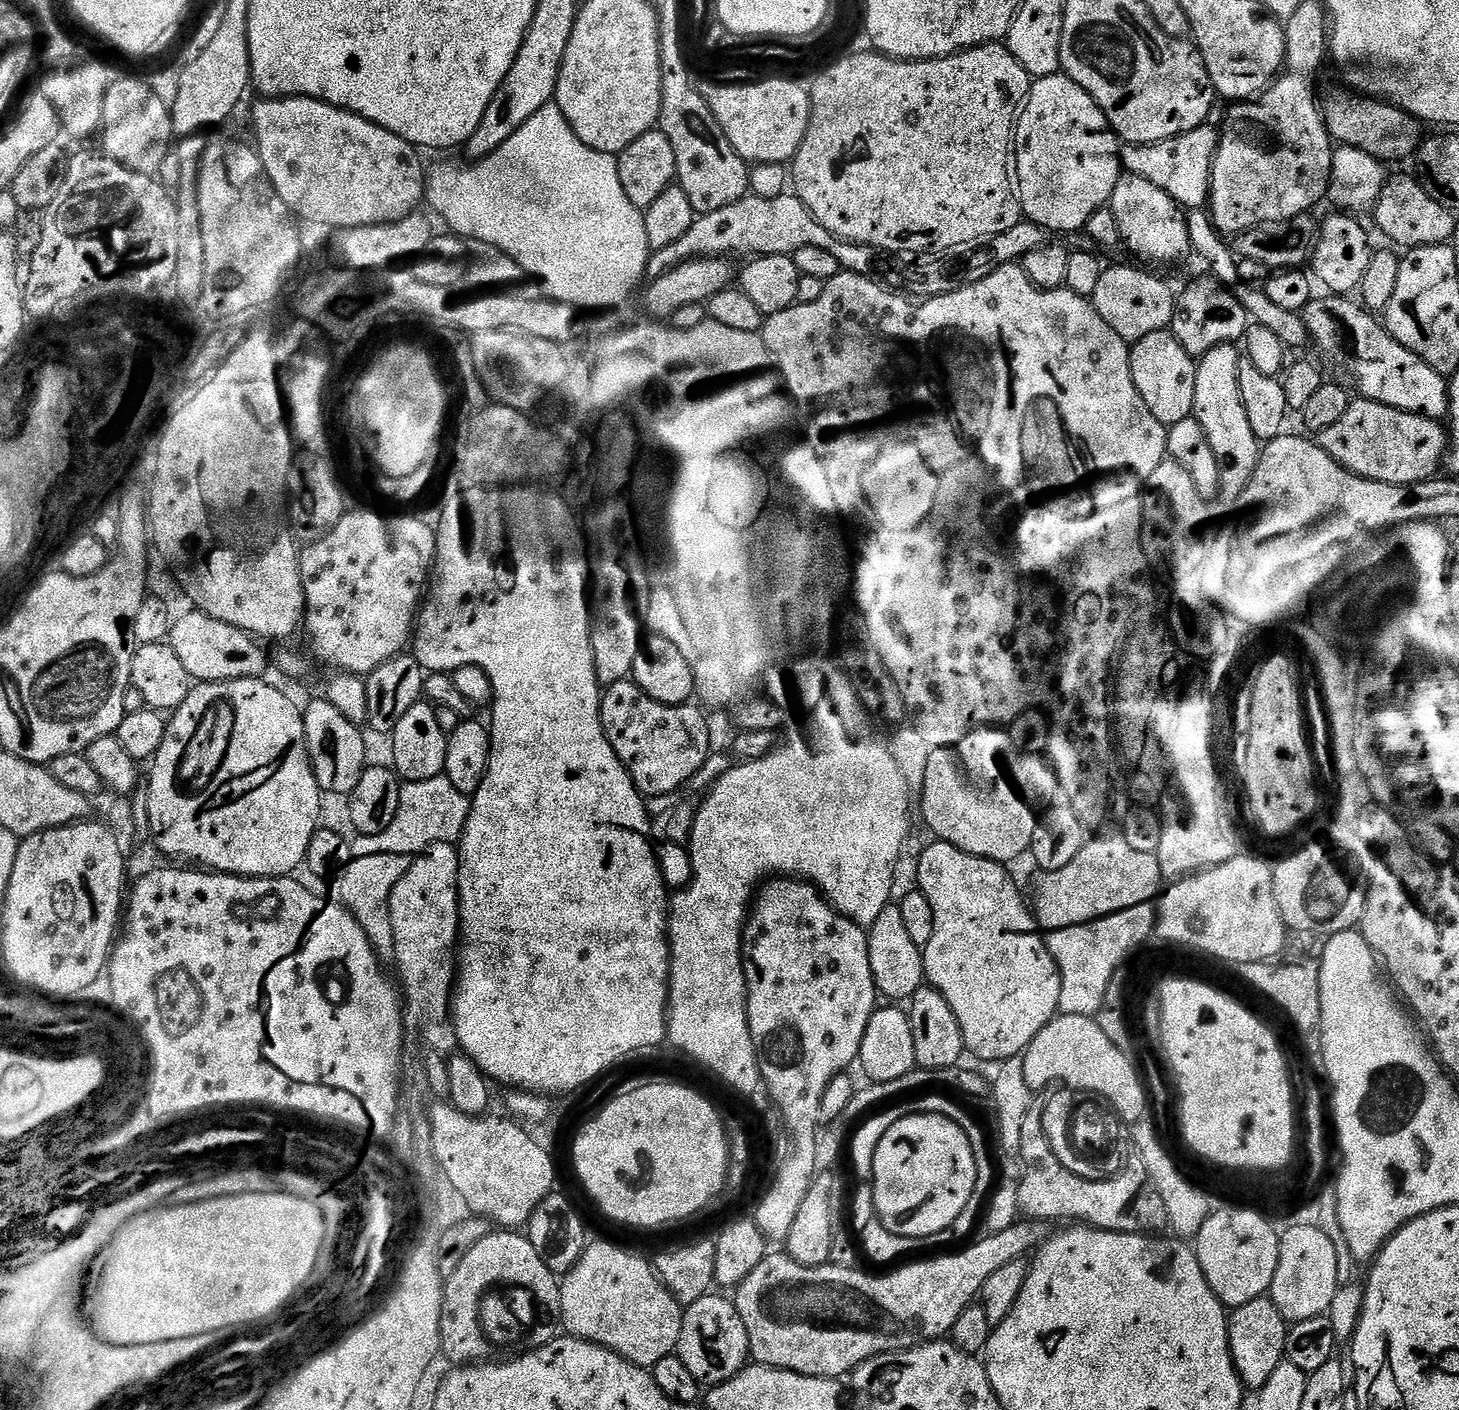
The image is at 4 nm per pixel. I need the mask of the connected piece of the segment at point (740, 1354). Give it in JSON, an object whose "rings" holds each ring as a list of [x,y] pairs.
{"rings":[[[709,1294],[683,1309],[684,1321],[678,1355],[686,1362],[690,1374],[702,1386],[721,1384],[738,1374],[749,1363],[746,1326],[738,1314],[735,1303],[724,1296]]]}

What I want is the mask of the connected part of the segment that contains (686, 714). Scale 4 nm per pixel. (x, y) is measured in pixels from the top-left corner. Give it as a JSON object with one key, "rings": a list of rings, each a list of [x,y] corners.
{"rings":[[[631,679],[607,685],[600,698],[602,730],[641,796],[668,796],[704,768],[712,748],[708,720],[695,703],[663,704],[650,698]]]}

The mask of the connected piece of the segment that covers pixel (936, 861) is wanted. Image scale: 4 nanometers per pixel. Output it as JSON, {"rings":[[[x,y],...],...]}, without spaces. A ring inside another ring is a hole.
{"rings":[[[932,842],[932,845],[920,856],[920,861],[916,864],[916,880],[918,890],[930,902],[930,910],[934,910],[934,934],[930,934],[930,942],[922,950],[924,957],[924,979],[934,990],[946,998],[950,1010],[954,1010],[954,1018],[958,1018],[958,1026],[962,1030],[964,1047],[969,1053],[973,1052],[980,1060],[995,1060],[1001,1062],[1006,1059],[1014,1058],[1015,1055],[1023,1054],[1034,1042],[1034,1038],[1052,1020],[1056,1019],[1059,1011],[1059,994],[1062,992],[1062,978],[1056,962],[1048,952],[1045,944],[1045,937],[1038,931],[1036,918],[1031,907],[1024,905],[1024,900],[1020,897],[1020,892],[1016,889],[1014,881],[1008,877],[1008,872],[1003,863],[995,860],[987,860],[981,856],[971,856],[958,846],[945,844],[943,842]]]}

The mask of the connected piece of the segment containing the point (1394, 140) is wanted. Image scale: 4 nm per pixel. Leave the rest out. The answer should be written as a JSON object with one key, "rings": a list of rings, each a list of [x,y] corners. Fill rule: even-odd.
{"rings":[[[1336,88],[1333,92],[1323,93],[1322,111],[1328,132],[1333,141],[1348,145],[1372,155],[1378,161],[1411,159],[1420,147],[1422,134],[1421,121],[1402,111],[1397,105],[1387,100],[1373,98],[1367,94],[1355,96],[1344,88]]]}

